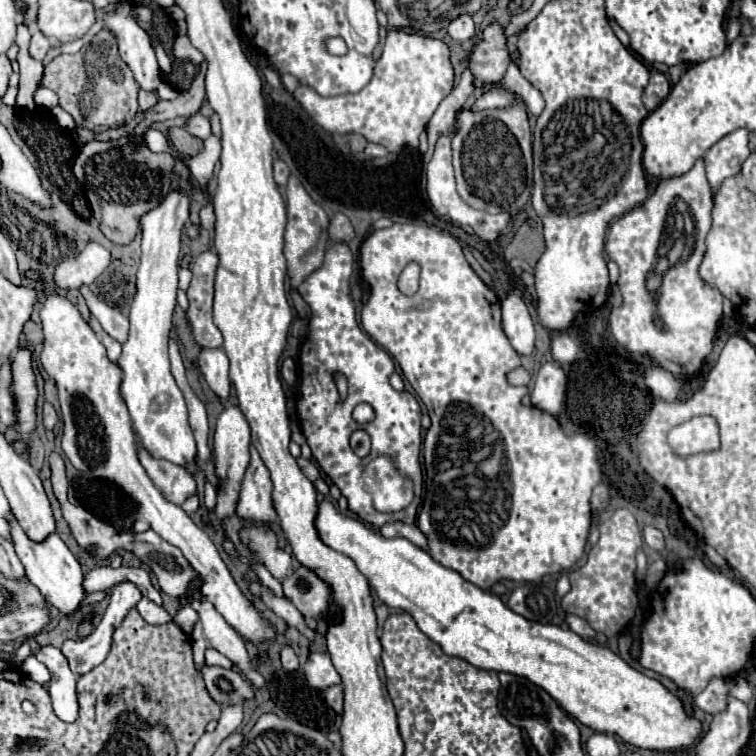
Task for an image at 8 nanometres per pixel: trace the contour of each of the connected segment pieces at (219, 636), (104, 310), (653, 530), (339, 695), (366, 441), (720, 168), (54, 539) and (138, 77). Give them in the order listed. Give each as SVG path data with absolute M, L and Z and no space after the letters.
M199 589L189 591L189 593L185 595L185 599L187 599L189 607L195 609L197 615L199 615L199 619L197 619L197 623L195 623L195 629L193 629L193 635L197 637L197 643L191 643L191 645L193 645L193 661L195 661L197 671L201 673L201 667L203 667L203 651L209 649L209 647L213 647L213 649L221 651L225 657L229 657L235 665L239 665L241 671L243 671L243 673L247 675L247 679L251 681L251 685L255 685L255 687L263 685L263 677L259 675L257 667L253 667L253 661L251 661L251 657L249 657L245 645L243 645L243 641L239 639L239 635L235 633L235 629L233 629L233 627L231 627L231 625L229 625L219 613L217 613L217 609L213 607L213 603L203 601L203 593L201 593Z
M85 285L79 291L85 297L91 315L101 323L105 333L111 335L113 339L117 339L119 343L125 343L129 337L129 319L125 315L121 315L117 309L109 307L107 303L99 301L97 297L93 297L93 293Z
M645 525L645 527L643 527L643 539L647 541L649 547L657 547L659 551L663 549L663 533L661 533L657 527Z
M333 685L325 691L325 701L327 705L335 711L335 713L341 713L343 711L343 689L339 685Z
M357 429L353 435L351 435L351 449L355 451L357 457L367 457L369 451L371 451L371 439L367 435L365 429Z
M735 129L707 151L705 165L707 165L707 179L711 183L713 193L717 191L717 187L725 177L737 173L741 161L745 161L745 157L751 153L747 139L749 139L747 129Z
M15 519L9 521L11 529L13 529L13 543L15 543L15 551L17 557L21 559L25 573L29 577L29 581L41 591L41 595L53 605L57 607L63 615L71 617L81 609L83 599L87 597L87 591L83 589L83 569L79 565L79 561L75 559L75 555L67 549L67 545L59 539L59 535L49 535L45 543L33 543L29 541L29 537L23 533L23 529L17 525Z
M121 3L117 13L105 15L105 27L117 33L121 59L133 71L133 77L139 87L157 95L157 87L161 83L161 69L149 43L149 35L133 21L129 9L129 3Z

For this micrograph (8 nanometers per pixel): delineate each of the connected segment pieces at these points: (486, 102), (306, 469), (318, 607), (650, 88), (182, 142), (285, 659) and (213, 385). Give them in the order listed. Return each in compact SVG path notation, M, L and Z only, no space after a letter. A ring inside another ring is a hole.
M493 91L493 93L485 93L483 97L477 99L473 109L495 109L495 107L505 107L511 103L511 95L505 91Z
M299 457L297 463L299 463L301 471L303 471L311 481L317 481L317 479L319 479L319 469L315 467L315 463L311 463L309 459L303 459L303 457Z
M299 567L283 581L285 597L303 613L305 619L319 617L329 605L329 587L309 569Z
M654 71L657 73L652 73L649 79L649 83L647 87L645 87L645 91L643 91L642 101L643 105L647 107L649 112L655 110L655 107L669 95L671 90L671 85L665 77L663 73L659 73L659 71Z
M171 127L169 131L171 131L171 143L181 155L195 157L203 151L203 141L199 137L193 137L191 133L187 133L181 127Z
M285 645L281 649L281 663L283 663L283 667L287 671L295 671L299 667L299 659L297 659L297 655L295 655L295 651L293 651L291 645Z
M203 349L199 355L199 367L201 373L209 385L209 389L221 397L223 401L229 399L231 391L231 379L229 379L229 359L225 351L219 349Z

